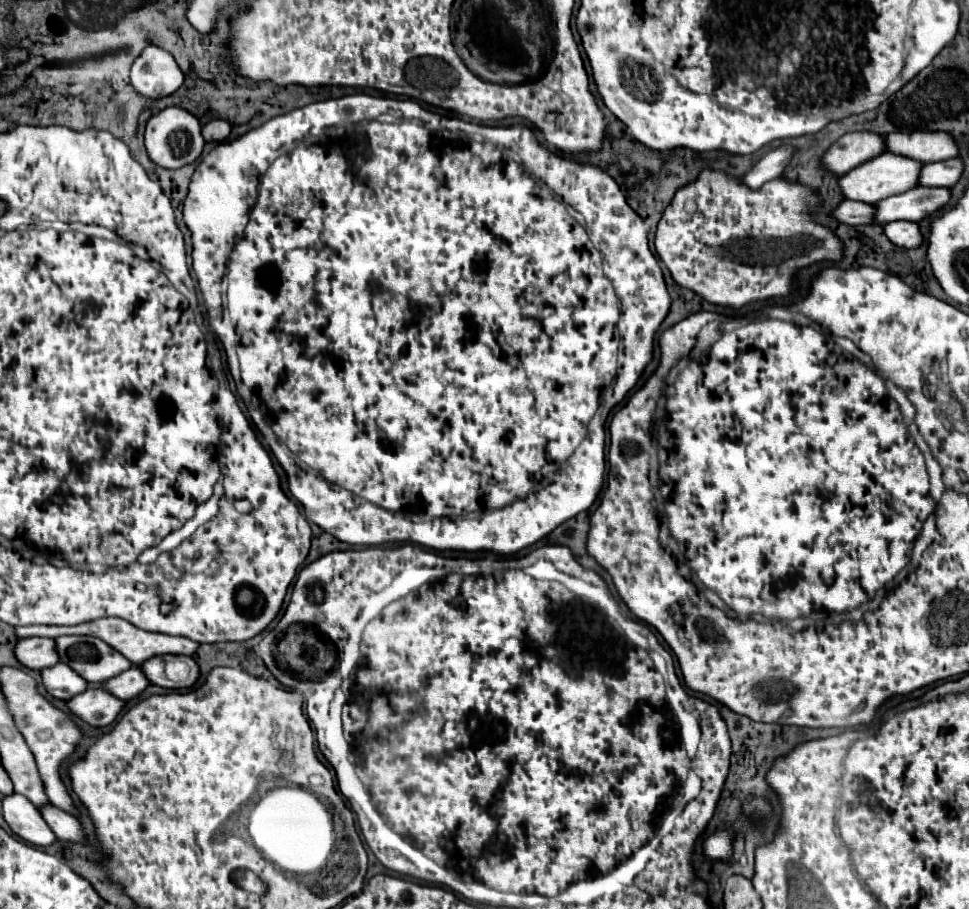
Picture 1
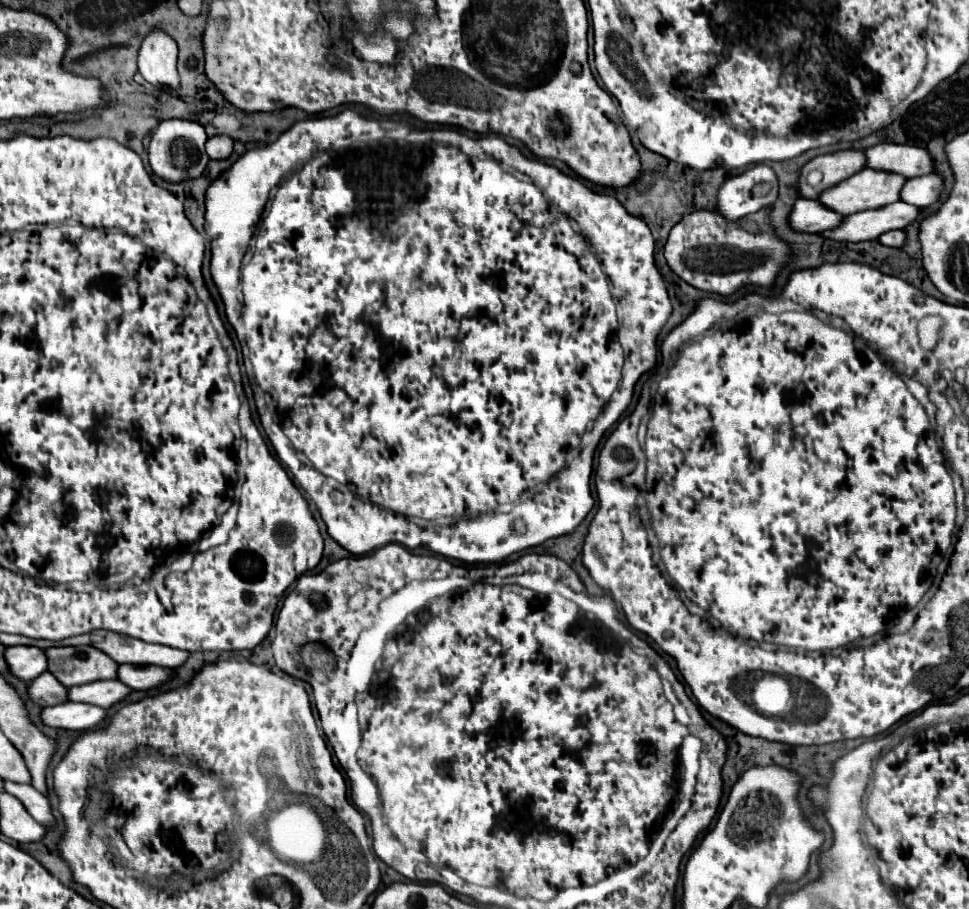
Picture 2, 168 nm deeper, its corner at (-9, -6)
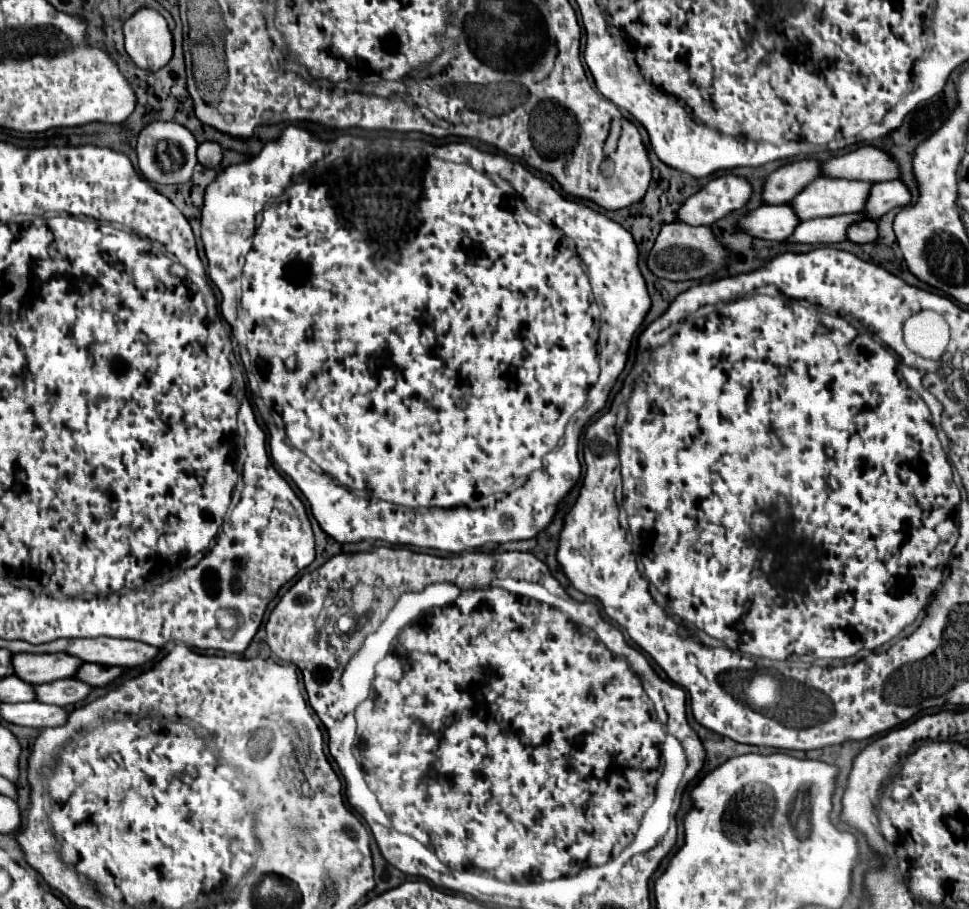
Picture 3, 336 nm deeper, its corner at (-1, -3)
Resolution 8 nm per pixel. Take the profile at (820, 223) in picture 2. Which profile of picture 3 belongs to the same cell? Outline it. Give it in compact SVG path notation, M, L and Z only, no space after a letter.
M761 205L755 211L749 211L747 217L741 221L741 227L751 233L753 237L771 239L771 241L785 241L791 237L795 227L799 225L799 217L795 209L785 205Z

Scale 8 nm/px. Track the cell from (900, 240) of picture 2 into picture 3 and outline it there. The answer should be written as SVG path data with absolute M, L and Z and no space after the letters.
M867 219L867 221L861 221L853 227L849 227L847 237L849 237L849 241L855 241L855 243L873 243L879 237L877 221Z

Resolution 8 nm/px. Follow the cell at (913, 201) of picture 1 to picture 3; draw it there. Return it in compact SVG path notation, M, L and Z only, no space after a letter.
M861 213L851 215L835 215L835 217L823 217L823 219L809 219L801 221L795 229L795 233L787 239L791 243L841 243L847 241L847 225L855 225L855 221L863 221L869 217L863 217Z

